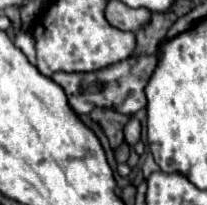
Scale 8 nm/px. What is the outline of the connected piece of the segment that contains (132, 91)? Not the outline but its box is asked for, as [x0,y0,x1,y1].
[51,52,157,116]

